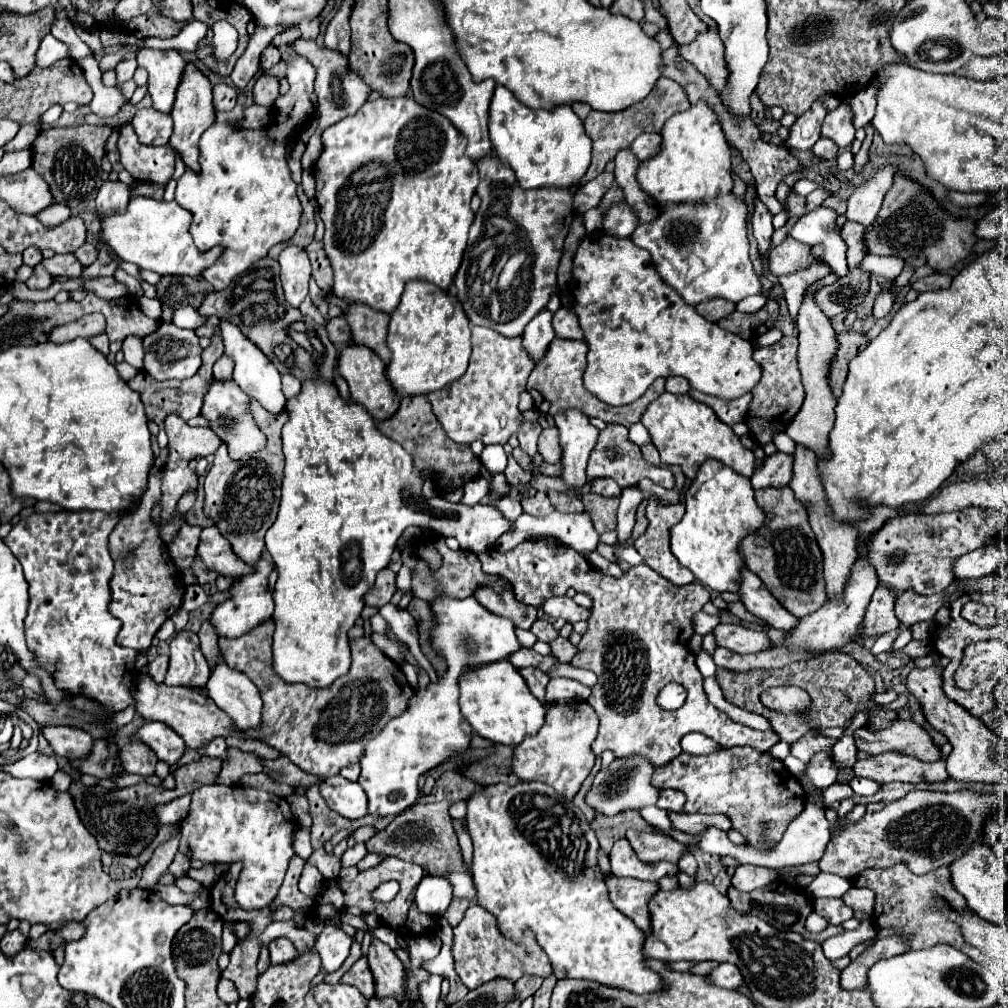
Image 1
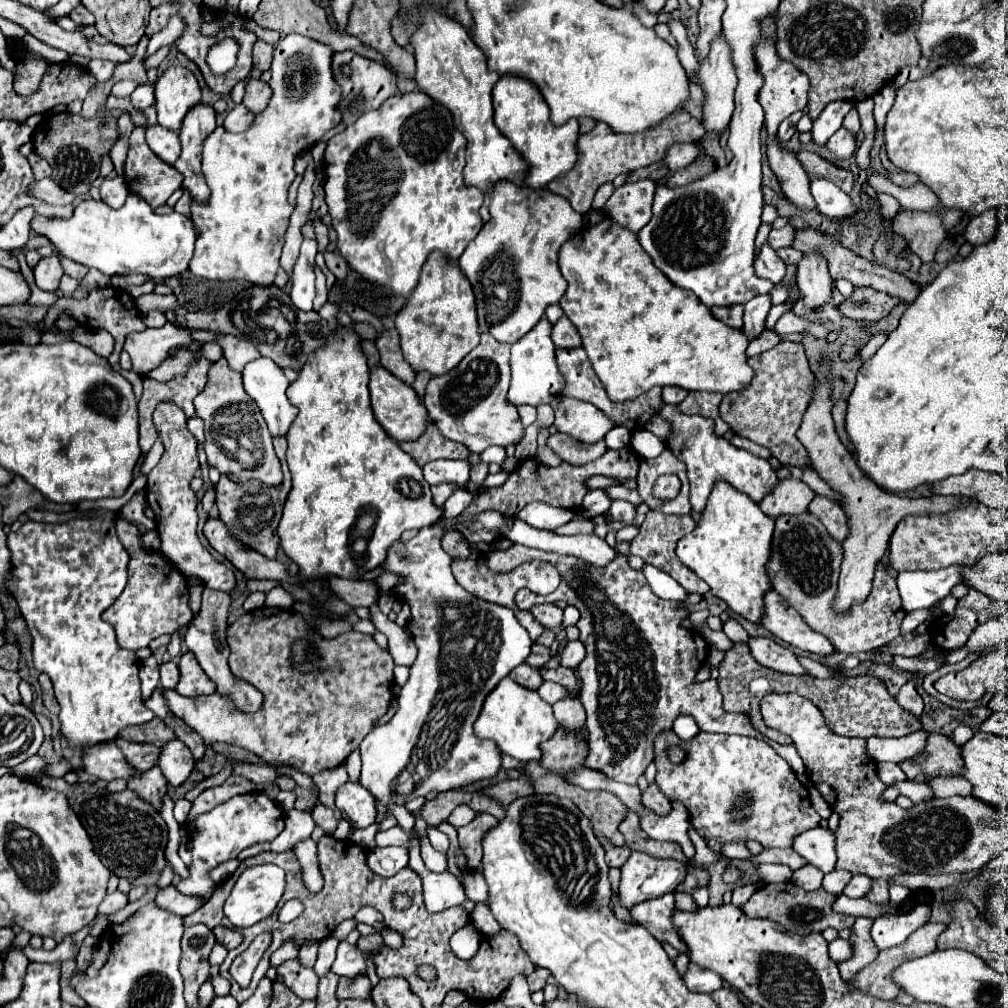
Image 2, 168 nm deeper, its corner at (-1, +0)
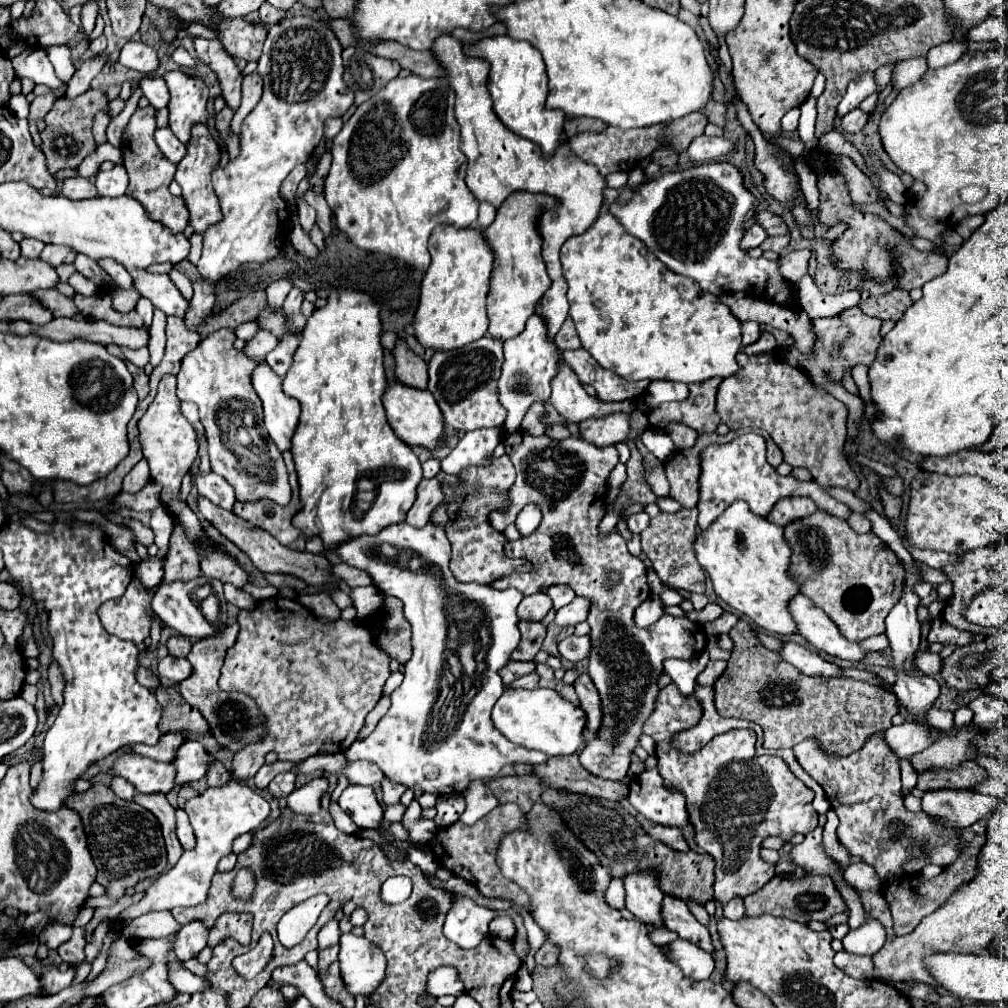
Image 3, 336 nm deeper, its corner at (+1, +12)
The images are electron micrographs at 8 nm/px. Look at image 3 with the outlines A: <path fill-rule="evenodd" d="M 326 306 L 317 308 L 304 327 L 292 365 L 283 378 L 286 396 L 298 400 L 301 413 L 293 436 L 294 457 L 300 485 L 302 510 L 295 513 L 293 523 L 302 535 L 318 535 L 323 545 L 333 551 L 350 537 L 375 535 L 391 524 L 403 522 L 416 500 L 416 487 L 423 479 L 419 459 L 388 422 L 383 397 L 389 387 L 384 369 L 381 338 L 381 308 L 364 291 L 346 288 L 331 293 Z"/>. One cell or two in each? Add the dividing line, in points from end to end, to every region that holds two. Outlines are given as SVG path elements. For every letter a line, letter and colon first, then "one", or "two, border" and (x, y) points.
A: one

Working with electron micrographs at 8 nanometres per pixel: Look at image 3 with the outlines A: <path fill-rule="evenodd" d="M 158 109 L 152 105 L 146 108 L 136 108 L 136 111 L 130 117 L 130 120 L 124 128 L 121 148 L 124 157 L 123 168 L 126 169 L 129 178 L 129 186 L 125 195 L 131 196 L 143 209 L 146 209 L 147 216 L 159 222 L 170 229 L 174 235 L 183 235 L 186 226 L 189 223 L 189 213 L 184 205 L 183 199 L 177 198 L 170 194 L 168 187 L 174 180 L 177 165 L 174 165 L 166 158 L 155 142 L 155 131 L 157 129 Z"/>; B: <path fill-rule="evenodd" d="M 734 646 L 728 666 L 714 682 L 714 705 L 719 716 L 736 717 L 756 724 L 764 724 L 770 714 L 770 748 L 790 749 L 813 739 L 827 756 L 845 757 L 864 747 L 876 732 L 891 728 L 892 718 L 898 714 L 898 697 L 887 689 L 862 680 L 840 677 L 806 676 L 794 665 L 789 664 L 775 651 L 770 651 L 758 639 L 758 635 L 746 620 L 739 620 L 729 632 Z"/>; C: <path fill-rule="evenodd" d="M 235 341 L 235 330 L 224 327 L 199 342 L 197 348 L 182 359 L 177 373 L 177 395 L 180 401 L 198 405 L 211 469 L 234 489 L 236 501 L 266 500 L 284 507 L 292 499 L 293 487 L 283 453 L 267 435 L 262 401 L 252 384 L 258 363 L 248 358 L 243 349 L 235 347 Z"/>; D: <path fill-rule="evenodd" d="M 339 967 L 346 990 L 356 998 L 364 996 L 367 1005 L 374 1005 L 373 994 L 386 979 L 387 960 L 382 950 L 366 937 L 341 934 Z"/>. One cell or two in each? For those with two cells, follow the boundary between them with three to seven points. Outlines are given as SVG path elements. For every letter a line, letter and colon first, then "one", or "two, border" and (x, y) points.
A: one
B: one
C: one
D: one

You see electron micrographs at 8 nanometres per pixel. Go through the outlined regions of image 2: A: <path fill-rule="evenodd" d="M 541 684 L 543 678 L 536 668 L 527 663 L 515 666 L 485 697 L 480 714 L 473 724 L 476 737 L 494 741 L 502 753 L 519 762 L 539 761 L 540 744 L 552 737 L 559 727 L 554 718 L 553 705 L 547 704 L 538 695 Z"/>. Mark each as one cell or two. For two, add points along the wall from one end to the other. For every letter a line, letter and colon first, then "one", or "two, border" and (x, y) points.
A: two, border (508, 676), (517, 683), (536, 691)

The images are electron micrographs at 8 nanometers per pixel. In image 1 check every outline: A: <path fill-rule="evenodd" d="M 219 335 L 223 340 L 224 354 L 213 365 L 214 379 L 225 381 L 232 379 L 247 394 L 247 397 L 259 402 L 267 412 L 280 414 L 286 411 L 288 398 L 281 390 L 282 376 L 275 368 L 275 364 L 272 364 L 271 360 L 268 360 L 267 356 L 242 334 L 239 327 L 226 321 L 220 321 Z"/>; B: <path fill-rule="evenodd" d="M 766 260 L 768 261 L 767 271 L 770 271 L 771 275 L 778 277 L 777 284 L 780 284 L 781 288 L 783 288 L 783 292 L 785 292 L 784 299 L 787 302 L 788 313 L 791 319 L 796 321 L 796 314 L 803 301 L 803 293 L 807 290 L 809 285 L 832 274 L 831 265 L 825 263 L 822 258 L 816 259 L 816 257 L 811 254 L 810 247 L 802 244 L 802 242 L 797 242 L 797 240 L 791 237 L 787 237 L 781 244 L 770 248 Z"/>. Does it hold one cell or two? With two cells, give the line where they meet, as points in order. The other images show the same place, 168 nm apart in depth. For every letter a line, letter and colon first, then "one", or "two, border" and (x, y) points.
A: two, border (224, 354), (228, 355), (234, 362), (232, 378)
B: two, border (816, 260), (806, 267), (778, 277)

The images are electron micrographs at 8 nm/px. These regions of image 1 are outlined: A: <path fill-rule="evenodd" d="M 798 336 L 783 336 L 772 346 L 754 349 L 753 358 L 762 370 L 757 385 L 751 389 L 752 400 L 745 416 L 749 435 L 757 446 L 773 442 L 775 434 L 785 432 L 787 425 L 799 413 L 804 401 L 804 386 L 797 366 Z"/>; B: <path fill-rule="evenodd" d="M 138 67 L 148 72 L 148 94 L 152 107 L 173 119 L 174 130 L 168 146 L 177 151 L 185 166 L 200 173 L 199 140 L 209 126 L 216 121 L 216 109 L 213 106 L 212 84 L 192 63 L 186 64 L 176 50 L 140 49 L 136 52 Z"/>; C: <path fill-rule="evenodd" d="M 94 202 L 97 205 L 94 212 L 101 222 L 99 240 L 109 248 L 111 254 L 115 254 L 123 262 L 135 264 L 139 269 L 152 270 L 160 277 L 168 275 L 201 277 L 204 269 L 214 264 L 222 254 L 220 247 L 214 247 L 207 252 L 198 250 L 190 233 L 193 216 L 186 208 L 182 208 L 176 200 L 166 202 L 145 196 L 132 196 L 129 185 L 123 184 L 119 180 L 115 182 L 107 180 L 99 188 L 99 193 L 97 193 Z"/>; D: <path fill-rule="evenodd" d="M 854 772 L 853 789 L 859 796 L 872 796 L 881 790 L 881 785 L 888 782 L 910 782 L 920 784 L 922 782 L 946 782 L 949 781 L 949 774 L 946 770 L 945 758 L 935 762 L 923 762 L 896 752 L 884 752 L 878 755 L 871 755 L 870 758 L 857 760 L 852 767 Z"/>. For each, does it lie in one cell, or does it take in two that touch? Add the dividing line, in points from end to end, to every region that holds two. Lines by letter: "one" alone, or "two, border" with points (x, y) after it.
A: one
B: two, border (186, 64), (183, 67), (183, 73), (175, 89), (175, 99), (170, 111), (171, 114)
C: two, border (130, 194), (127, 205), (121, 210), (104, 213), (96, 209)
D: two, border (854, 776), (859, 775), (874, 779), (880, 785)

